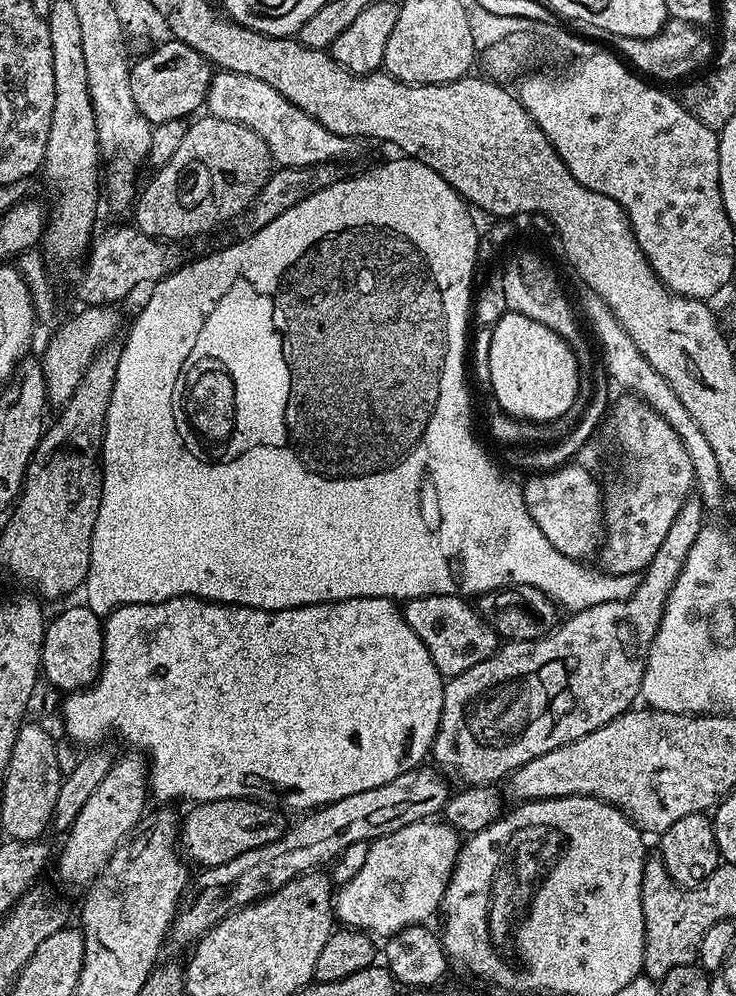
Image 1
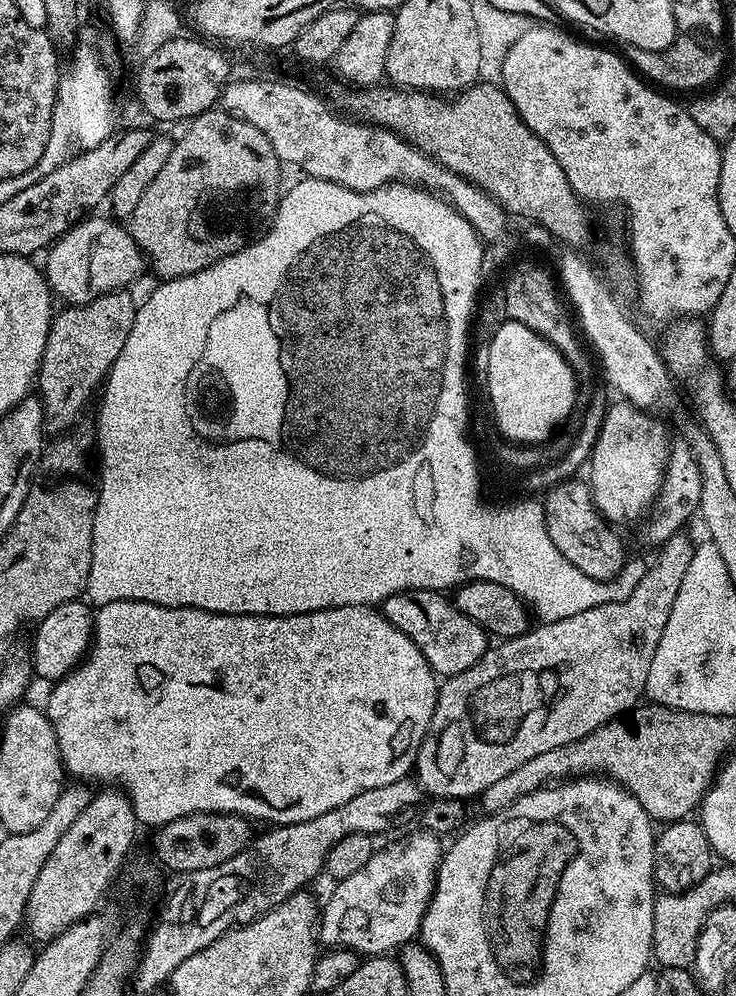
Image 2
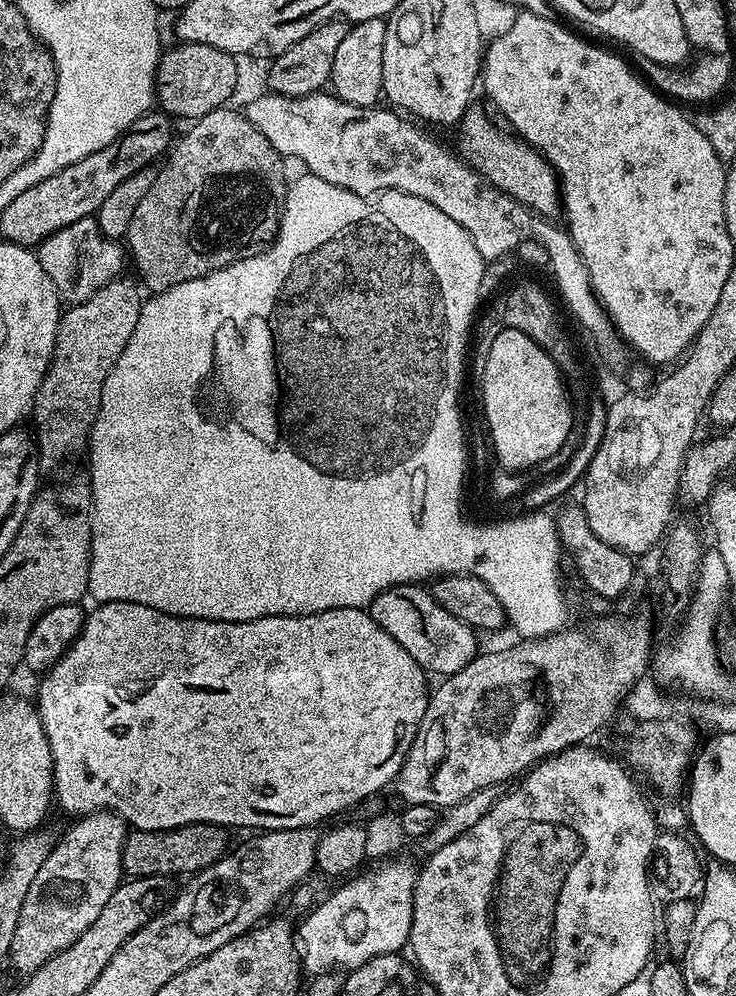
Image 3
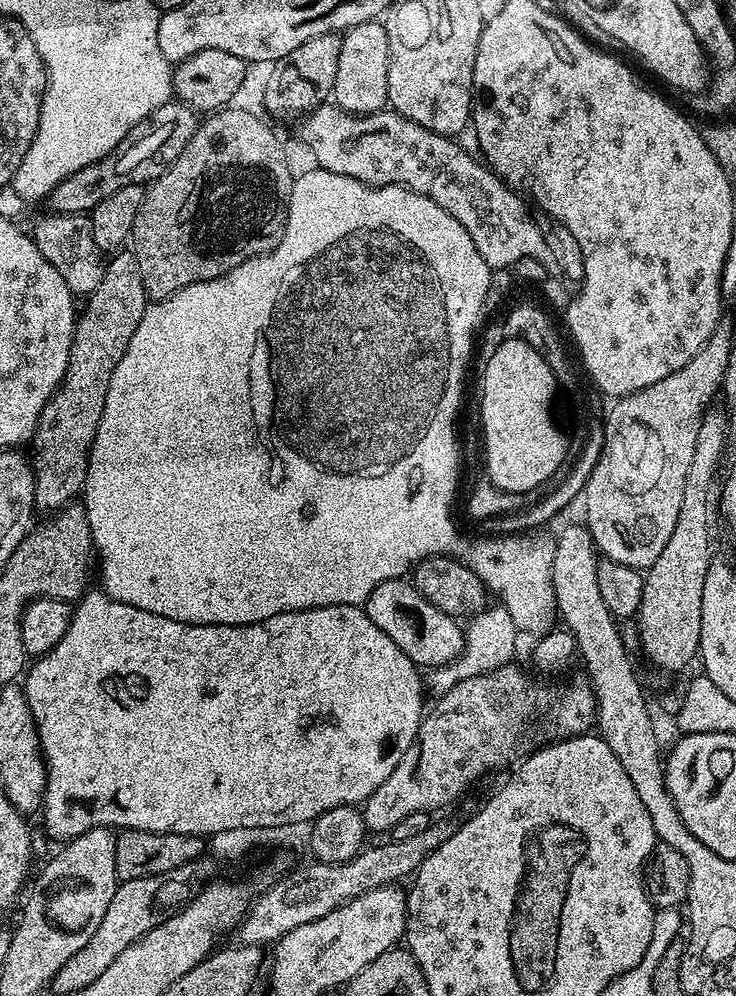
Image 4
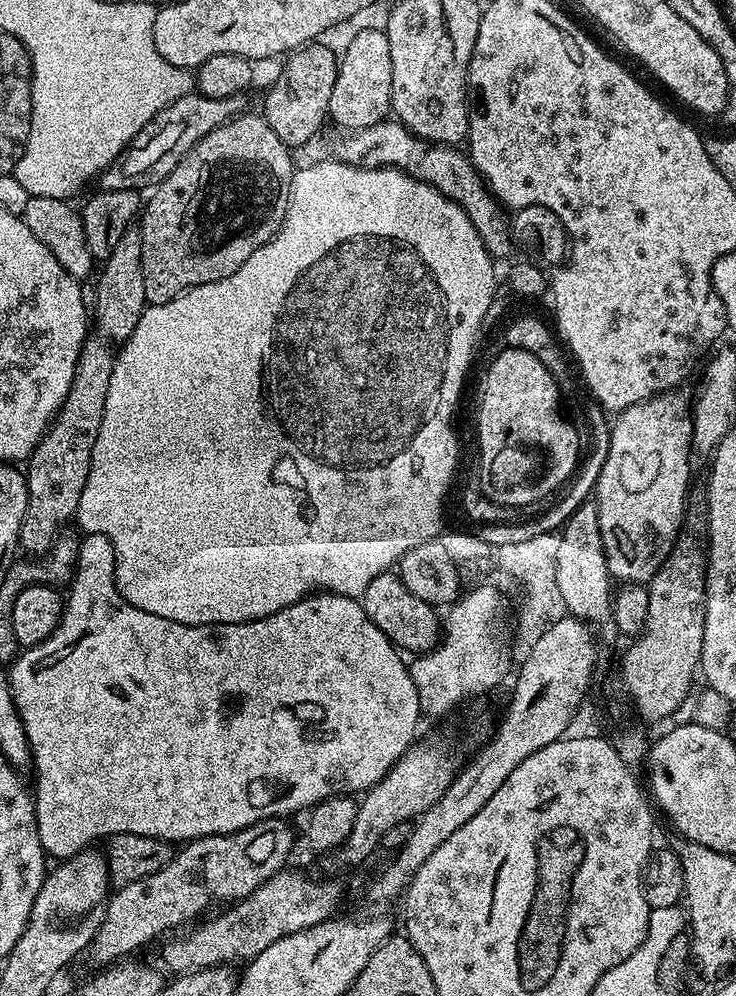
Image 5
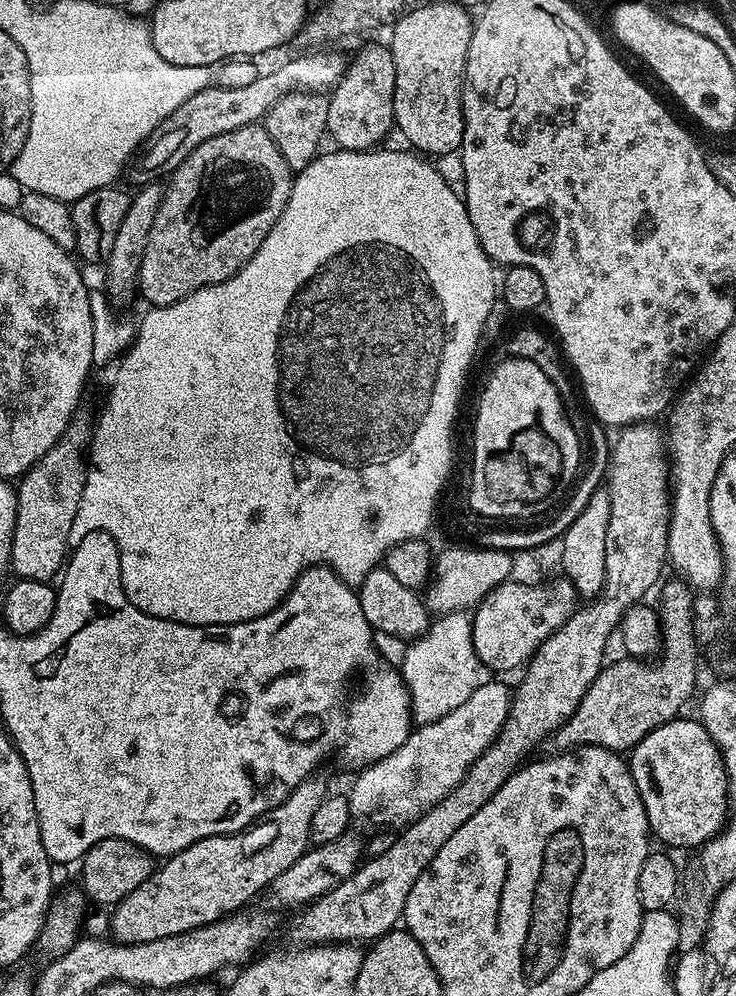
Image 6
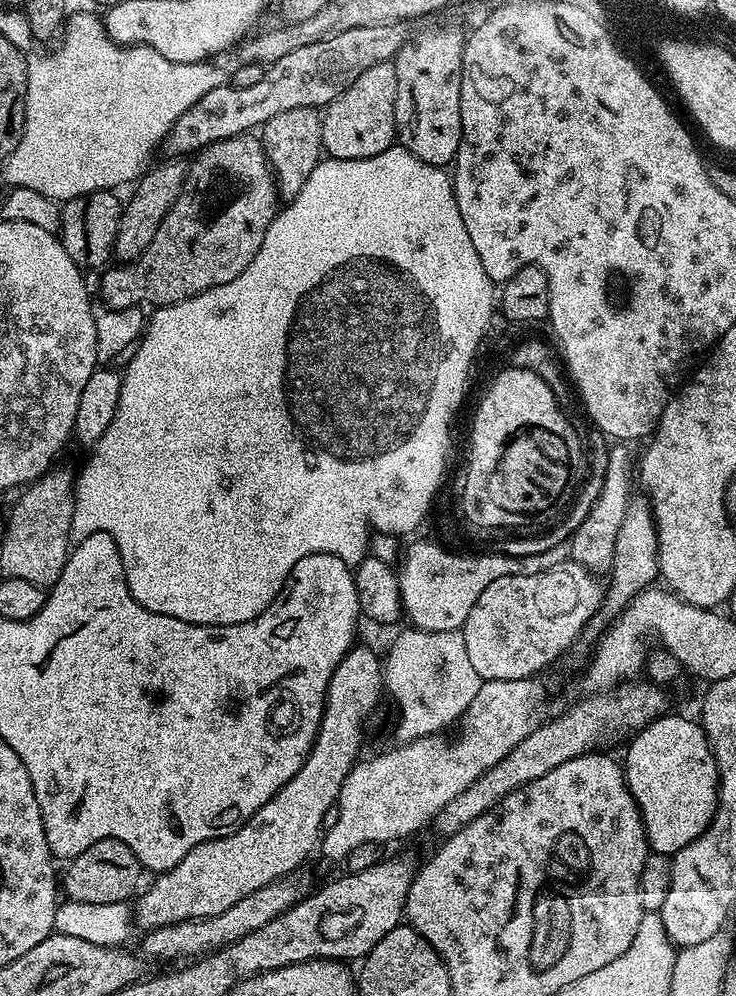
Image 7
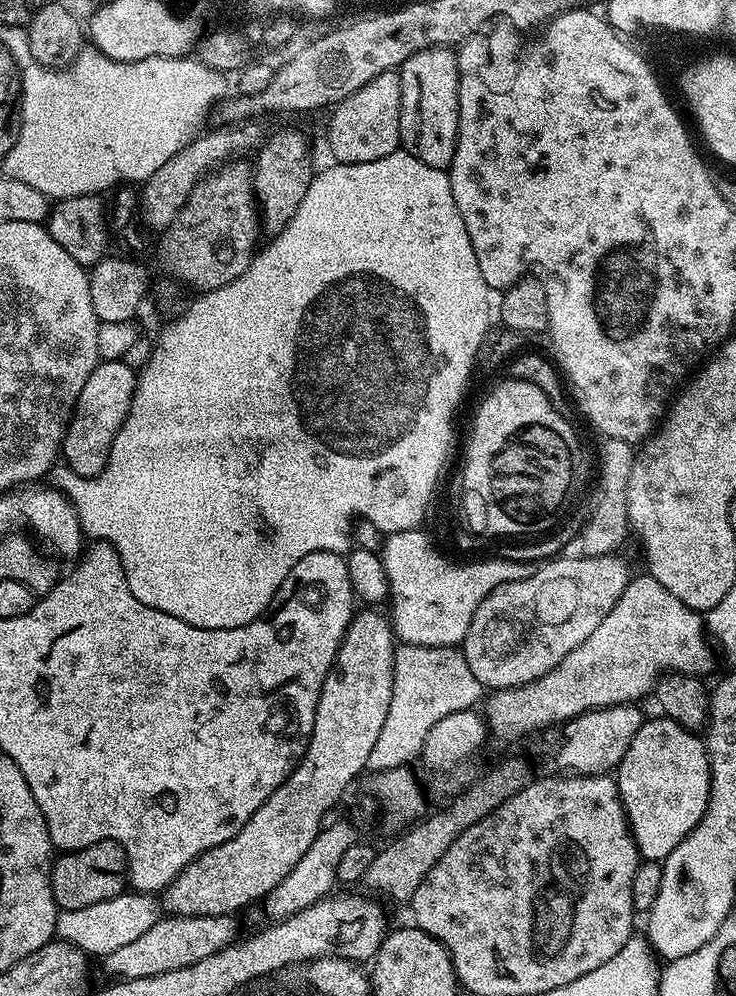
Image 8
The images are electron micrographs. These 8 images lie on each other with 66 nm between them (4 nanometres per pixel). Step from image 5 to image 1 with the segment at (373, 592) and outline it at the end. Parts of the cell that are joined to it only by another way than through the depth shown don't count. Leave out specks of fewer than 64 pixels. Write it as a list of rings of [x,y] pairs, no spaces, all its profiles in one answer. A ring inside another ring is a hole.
[[[423,596],[407,601],[402,611],[410,630],[422,638],[426,650],[430,650],[430,658],[434,658],[434,666],[438,666],[440,675],[445,678],[462,674],[462,670],[470,670],[470,666],[496,653],[496,631],[480,617],[480,613],[465,597]]]

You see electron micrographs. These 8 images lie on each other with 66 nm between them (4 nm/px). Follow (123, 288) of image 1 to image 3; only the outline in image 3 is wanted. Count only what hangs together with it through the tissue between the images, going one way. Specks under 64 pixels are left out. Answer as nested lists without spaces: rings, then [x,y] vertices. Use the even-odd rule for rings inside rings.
[[[90,216],[70,222],[70,226],[62,226],[62,230],[47,236],[38,245],[38,255],[42,270],[50,274],[50,282],[54,282],[61,301],[68,306],[80,304],[102,286],[117,279],[123,273],[120,271],[124,268],[124,260],[126,264],[125,249],[117,241],[104,236],[98,222]]]

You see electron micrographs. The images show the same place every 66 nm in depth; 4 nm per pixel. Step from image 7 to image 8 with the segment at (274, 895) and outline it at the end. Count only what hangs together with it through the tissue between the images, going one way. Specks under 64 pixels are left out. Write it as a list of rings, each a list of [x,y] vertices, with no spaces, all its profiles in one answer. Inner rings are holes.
[[[165,915],[154,922],[146,934],[134,938],[127,946],[121,946],[102,958],[108,978],[129,980],[150,978],[154,974],[166,974],[166,970],[182,970],[182,966],[194,966],[210,954],[218,954],[237,939],[235,919],[232,916],[173,916]]]

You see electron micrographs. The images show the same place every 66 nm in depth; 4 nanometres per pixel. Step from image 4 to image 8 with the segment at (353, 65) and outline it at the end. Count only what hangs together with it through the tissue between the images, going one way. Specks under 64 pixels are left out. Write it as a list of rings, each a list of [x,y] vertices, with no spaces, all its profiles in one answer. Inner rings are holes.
[[[399,71],[387,72],[386,74],[378,74],[376,78],[370,78],[370,82],[366,82],[366,86],[362,86],[362,90],[354,90],[354,94],[350,94],[350,98],[346,98],[341,104],[335,105],[331,109],[332,117],[328,120],[328,148],[332,151],[332,160],[337,164],[357,164],[358,162],[375,162],[377,158],[386,158],[386,154],[394,154],[401,147],[400,142],[400,107],[402,106],[402,86],[400,85]]]

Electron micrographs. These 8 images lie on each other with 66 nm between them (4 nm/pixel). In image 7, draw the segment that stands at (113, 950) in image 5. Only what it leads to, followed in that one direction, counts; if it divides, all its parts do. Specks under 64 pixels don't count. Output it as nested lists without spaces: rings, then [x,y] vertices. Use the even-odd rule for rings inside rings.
[[[353,646],[344,655],[328,683],[324,713],[315,729],[316,745],[309,747],[298,774],[238,830],[194,846],[178,866],[159,873],[156,884],[145,887],[134,900],[134,920],[139,927],[141,924],[141,929],[222,914],[234,902],[242,902],[246,894],[254,894],[254,890],[262,890],[270,882],[293,875],[315,848],[317,851],[323,818],[328,810],[337,807],[342,782],[346,782],[346,774],[350,774],[361,755],[364,719],[375,710],[380,695],[385,695],[384,670],[381,657],[376,657],[372,648]]]

